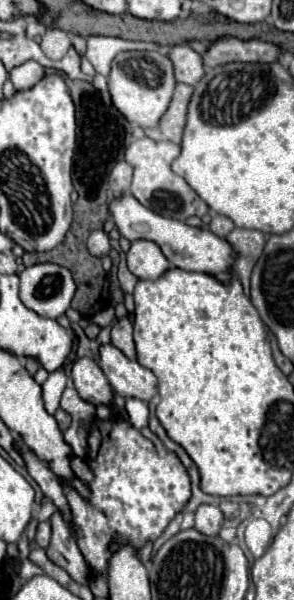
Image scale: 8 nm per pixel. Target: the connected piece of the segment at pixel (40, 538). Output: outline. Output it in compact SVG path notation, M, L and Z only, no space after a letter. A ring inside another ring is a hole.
M39 522L37 534L35 534L35 544L39 548L47 548L49 540L51 540L51 524L49 522Z

